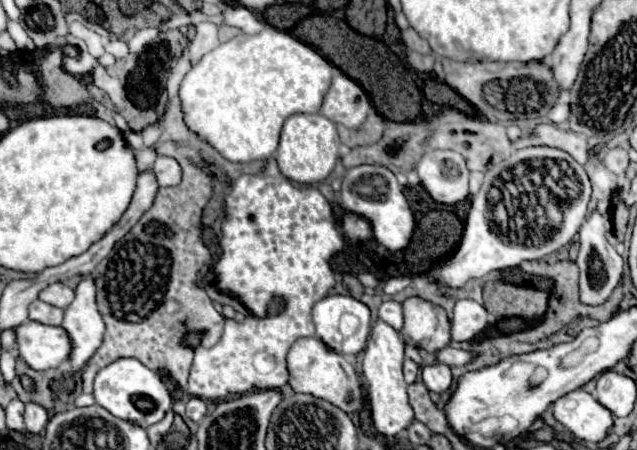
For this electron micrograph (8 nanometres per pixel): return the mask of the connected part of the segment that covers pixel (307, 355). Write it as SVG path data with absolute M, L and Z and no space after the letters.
M317 337L297 339L287 353L287 367L291 375L289 387L295 393L309 393L313 397L325 399L343 409L345 413L355 413L361 409L361 385L355 367L343 355L329 349L321 339Z

